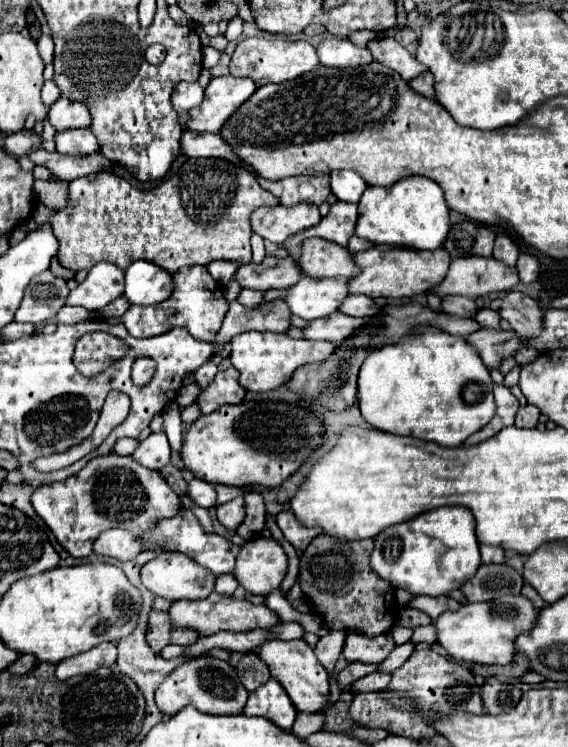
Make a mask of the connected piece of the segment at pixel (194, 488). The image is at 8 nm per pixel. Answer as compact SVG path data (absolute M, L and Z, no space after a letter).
M193 479L189 481L189 497L199 505L199 507L215 507L217 505L217 491L213 485L209 485L203 479Z

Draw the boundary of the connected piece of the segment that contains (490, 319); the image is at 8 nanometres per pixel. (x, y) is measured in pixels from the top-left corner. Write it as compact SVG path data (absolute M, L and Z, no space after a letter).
M479 309L477 315L475 315L475 321L481 327L499 327L499 319L501 317L493 309Z

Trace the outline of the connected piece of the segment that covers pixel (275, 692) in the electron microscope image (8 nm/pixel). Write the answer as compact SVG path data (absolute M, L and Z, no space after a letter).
M273 677L249 695L243 713L249 717L265 717L285 731L293 727L293 721L297 717L295 705Z

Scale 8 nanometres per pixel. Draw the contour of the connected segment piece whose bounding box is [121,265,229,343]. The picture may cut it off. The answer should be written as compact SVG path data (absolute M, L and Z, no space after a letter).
M201 265L181 267L177 273L173 273L173 285L175 285L173 295L163 303L149 305L149 307L131 305L127 313L121 317L127 331L133 337L155 337L171 331L173 327L185 327L195 339L213 343L229 307L227 299L223 297L221 285L213 279L213 291L211 291L211 275L207 267Z

